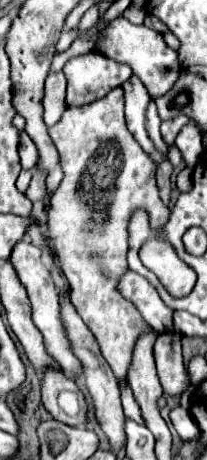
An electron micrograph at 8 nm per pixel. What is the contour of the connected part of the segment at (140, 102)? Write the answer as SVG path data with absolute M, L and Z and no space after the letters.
M130 76L124 84L122 84L124 96L126 96L126 124L128 130L132 132L132 136L138 140L138 144L144 148L144 152L148 152L156 162L162 162L162 154L158 154L148 138L146 132L146 109L148 102L152 99L148 90L144 88L144 84L140 84L138 76Z

